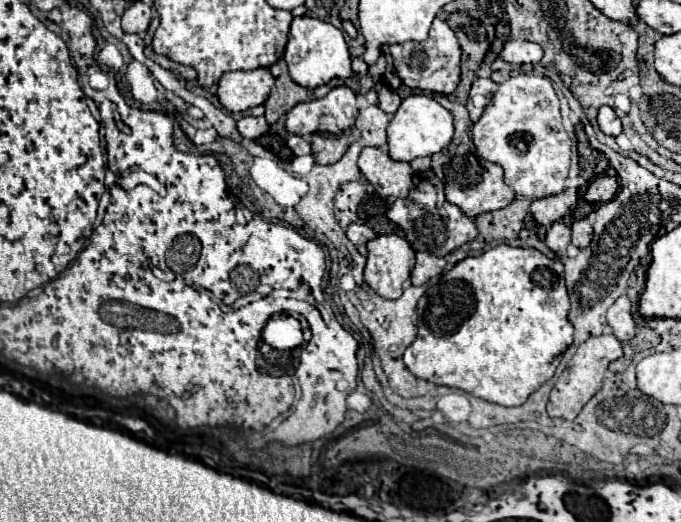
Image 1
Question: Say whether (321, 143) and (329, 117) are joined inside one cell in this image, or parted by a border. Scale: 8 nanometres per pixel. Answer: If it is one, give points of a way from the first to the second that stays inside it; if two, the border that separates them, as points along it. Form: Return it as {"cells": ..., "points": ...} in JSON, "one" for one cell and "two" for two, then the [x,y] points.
{"cells":"two","points":[[308,137],[310,135],[313,135],[314,133],[327,133],[338,136],[339,134],[342,134],[345,130],[348,130],[350,127],[355,126]]}

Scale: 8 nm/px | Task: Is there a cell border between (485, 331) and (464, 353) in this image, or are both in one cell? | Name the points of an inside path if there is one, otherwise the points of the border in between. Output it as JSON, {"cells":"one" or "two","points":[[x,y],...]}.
{"cells":"one","points":[[473,343]]}

